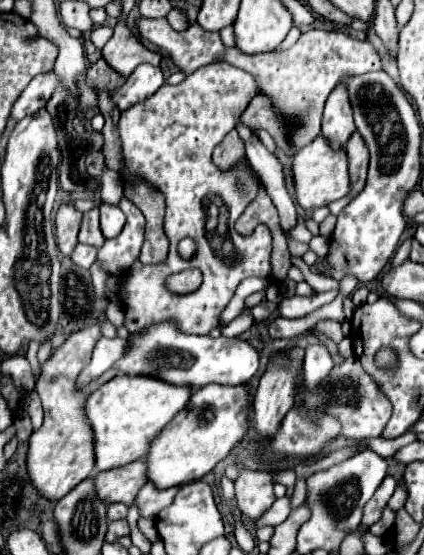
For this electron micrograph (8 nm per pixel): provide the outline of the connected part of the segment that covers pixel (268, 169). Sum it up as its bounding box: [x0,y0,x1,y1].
[236,121,296,231]

